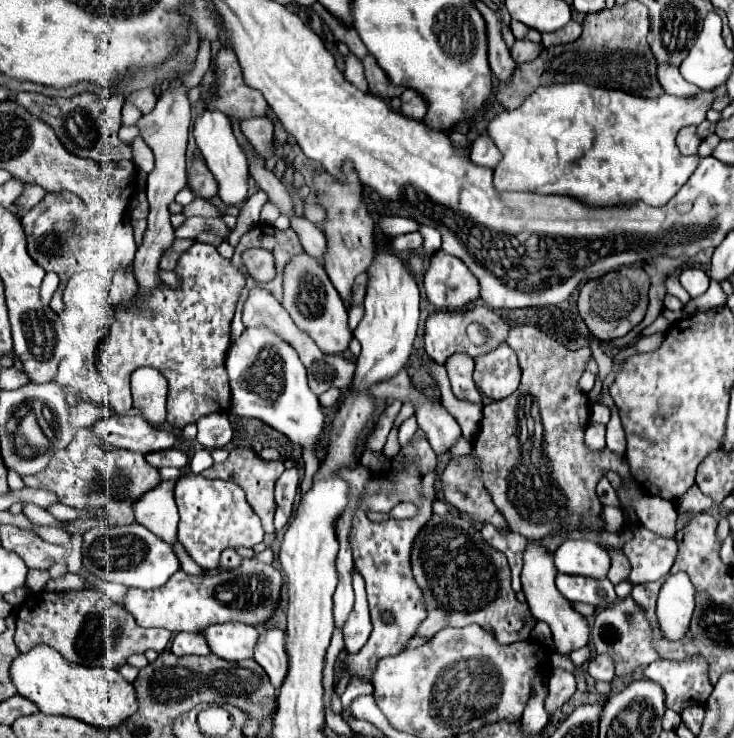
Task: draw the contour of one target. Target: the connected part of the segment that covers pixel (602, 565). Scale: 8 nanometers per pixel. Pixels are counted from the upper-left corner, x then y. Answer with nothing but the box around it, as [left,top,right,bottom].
[555,538,609,580]

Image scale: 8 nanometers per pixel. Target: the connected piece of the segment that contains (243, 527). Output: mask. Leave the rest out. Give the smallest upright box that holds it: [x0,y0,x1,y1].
[175,474,263,570]

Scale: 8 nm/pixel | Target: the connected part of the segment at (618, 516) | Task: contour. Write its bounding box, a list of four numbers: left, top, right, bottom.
[603,506,625,532]

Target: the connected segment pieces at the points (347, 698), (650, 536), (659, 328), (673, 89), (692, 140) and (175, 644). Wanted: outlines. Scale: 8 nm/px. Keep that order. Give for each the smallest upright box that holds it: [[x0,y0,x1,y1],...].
[[341,680,373,708],[623,522,677,584],[641,316,669,336],[657,64,701,96],[677,126,701,156],[171,634,211,656]]

